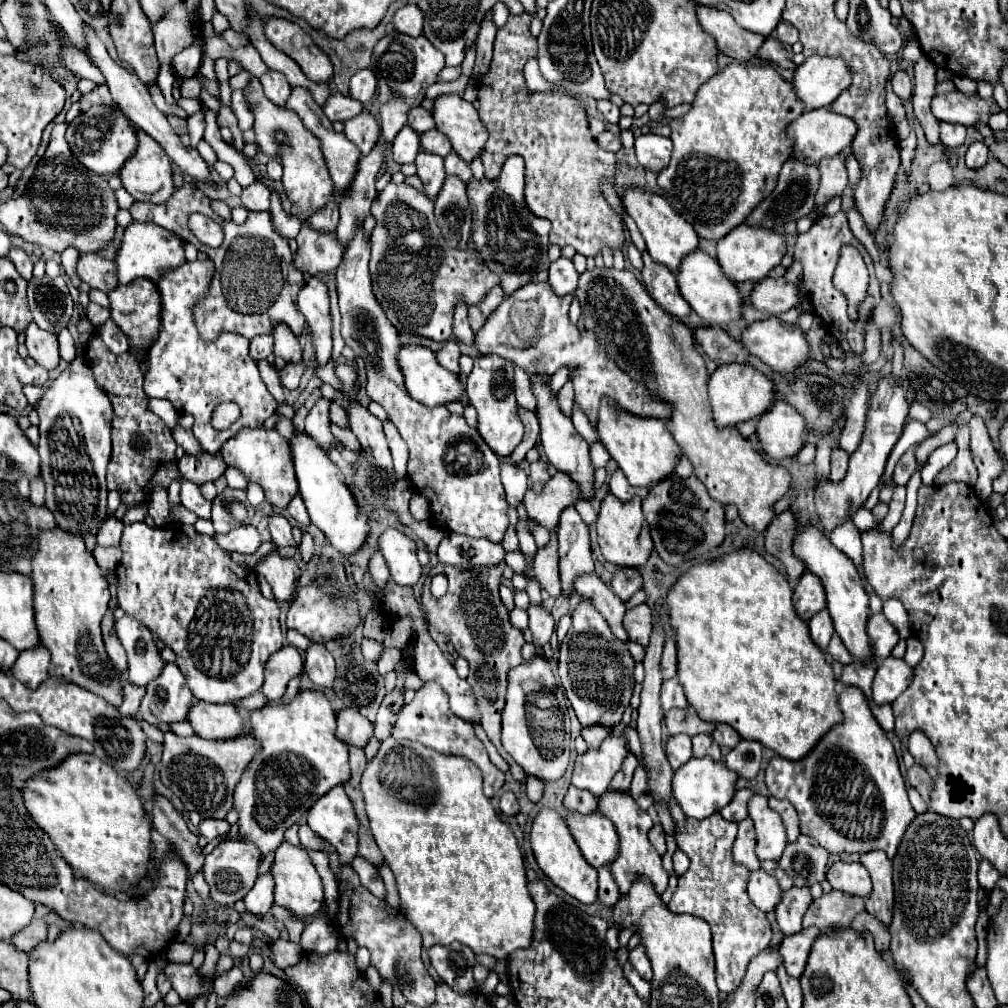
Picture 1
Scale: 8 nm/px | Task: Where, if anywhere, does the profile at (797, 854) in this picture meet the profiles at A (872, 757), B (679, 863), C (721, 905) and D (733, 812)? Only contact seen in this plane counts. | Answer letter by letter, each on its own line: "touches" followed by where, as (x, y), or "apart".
A: touches (816, 841)
B: apart
C: apart
D: apart

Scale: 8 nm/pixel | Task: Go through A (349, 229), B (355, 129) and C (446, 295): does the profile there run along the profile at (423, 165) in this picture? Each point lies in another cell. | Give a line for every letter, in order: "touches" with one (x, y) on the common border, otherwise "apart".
A: apart
B: apart
C: touches (427, 195)

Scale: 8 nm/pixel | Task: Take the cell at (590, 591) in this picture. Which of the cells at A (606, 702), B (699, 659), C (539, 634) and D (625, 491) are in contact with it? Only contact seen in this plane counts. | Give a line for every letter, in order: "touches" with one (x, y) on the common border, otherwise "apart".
A: touches (605, 619)
B: apart
C: apart
D: apart

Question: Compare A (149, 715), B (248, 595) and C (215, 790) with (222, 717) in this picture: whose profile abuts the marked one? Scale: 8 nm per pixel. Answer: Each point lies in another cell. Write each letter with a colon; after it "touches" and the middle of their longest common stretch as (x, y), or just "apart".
A: touches (189, 709)
B: touches (214, 703)
C: touches (218, 740)

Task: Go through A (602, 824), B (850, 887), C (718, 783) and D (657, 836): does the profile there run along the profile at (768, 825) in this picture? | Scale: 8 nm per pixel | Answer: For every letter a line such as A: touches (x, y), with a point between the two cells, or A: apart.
A: apart
B: apart
C: apart
D: apart

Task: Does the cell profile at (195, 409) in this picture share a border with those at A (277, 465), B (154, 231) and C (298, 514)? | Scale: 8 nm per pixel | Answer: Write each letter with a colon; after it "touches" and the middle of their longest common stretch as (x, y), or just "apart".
A: touches (236, 433)
B: touches (169, 270)
C: apart

